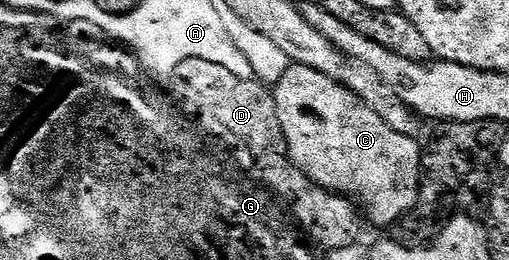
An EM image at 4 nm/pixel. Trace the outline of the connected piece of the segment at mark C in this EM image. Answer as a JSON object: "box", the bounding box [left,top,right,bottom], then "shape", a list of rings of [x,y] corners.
{"box":[273,65,423,227],"shape":[[[288,65],[273,93],[287,156],[311,182],[351,199],[372,227],[390,227],[412,209],[411,205],[416,205],[423,156],[420,143],[412,135],[393,132],[393,128],[389,128],[389,124],[385,124],[385,120],[370,110],[361,98],[349,92],[349,88],[308,66]]]}

